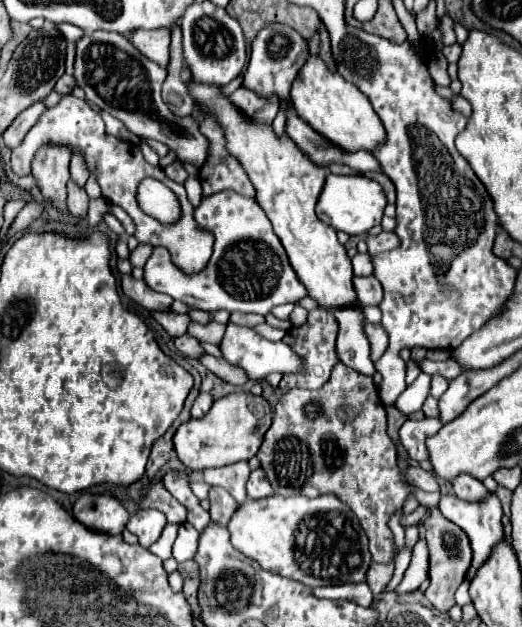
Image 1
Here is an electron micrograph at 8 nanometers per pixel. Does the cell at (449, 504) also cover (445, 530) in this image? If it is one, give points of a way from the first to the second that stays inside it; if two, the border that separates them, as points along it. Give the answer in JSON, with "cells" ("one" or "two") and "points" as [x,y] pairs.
{"cells":"two","points":[[437,507],[447,520],[454,522],[463,531],[466,531],[467,539],[470,539],[473,558],[470,569],[467,571],[467,577]]}

